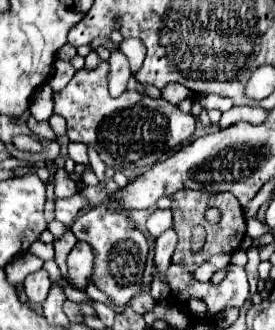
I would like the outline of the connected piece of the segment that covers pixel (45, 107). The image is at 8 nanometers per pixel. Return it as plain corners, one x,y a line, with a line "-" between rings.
42,85
34,93
29,110
37,121
48,121
50,115
52,115
52,107
54,107
54,103
52,103
52,91
50,91
48,85

